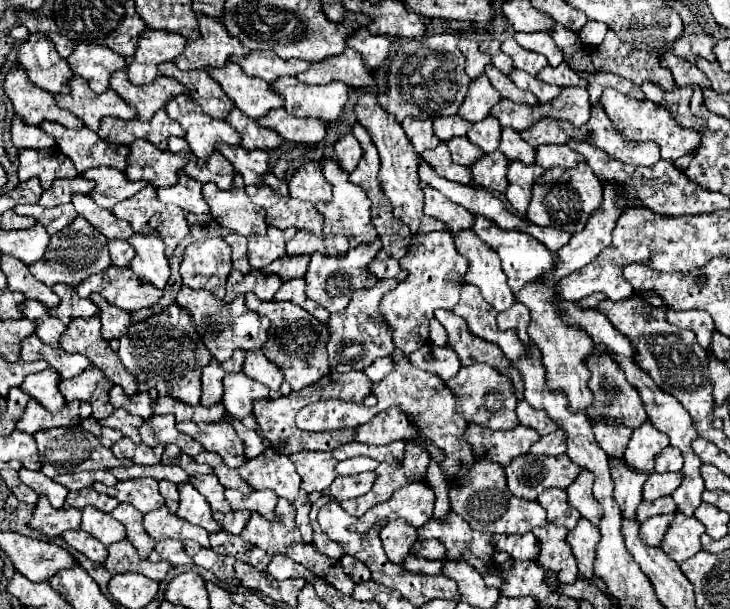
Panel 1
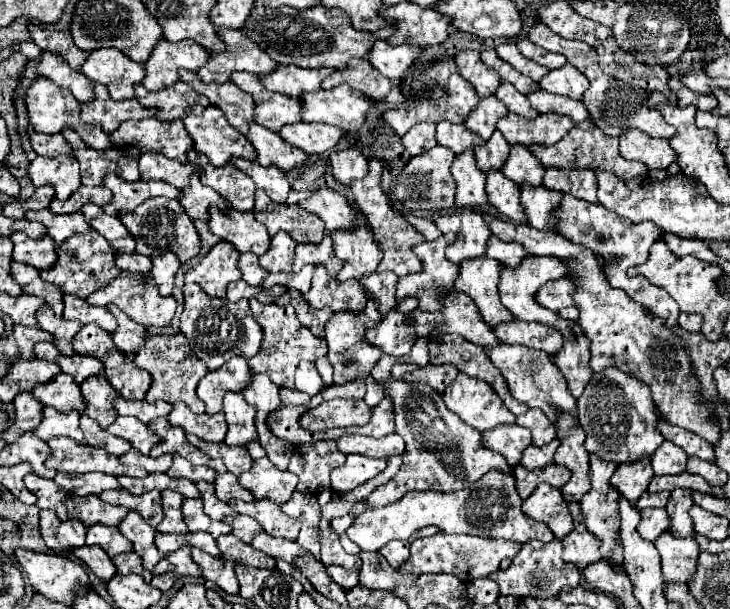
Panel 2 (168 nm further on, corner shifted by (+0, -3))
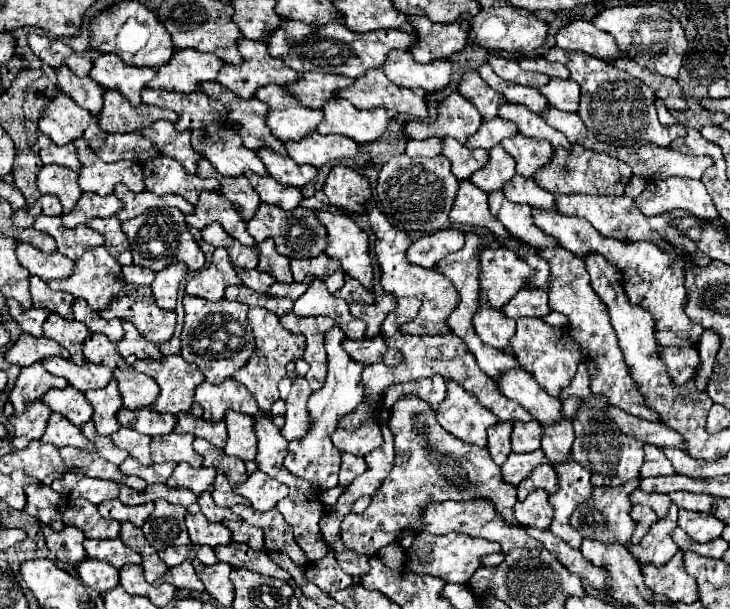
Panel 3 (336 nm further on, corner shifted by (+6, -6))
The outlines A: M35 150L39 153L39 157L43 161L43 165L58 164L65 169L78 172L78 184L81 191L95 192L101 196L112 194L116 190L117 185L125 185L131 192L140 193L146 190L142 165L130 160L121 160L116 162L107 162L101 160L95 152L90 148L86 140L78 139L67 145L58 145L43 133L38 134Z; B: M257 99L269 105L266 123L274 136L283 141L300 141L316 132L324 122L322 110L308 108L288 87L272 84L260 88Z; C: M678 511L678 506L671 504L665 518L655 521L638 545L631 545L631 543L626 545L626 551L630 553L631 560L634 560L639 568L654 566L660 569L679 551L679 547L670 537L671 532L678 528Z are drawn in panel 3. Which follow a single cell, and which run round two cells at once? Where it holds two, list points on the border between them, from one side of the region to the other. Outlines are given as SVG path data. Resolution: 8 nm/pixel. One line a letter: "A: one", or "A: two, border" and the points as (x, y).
A: two, border (71, 143), (76, 148), (81, 164), (78, 173)
B: one
C: one

